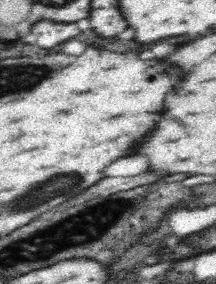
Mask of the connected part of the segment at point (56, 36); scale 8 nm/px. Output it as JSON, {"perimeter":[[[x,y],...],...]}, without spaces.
{"perimeter":[[[39,18],[33,22],[30,28],[31,34],[35,36],[35,42],[41,48],[53,48],[73,36],[79,34],[79,28],[69,22],[59,22],[50,18]]]}

